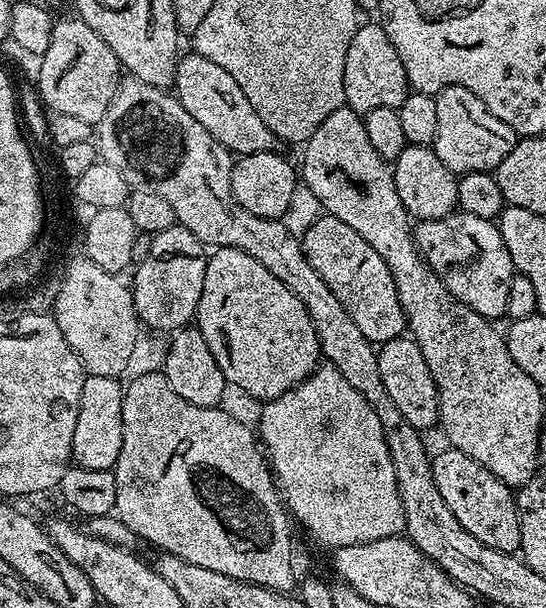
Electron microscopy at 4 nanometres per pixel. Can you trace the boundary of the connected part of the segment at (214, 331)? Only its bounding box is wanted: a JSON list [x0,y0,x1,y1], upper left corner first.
[194,249,320,403]

